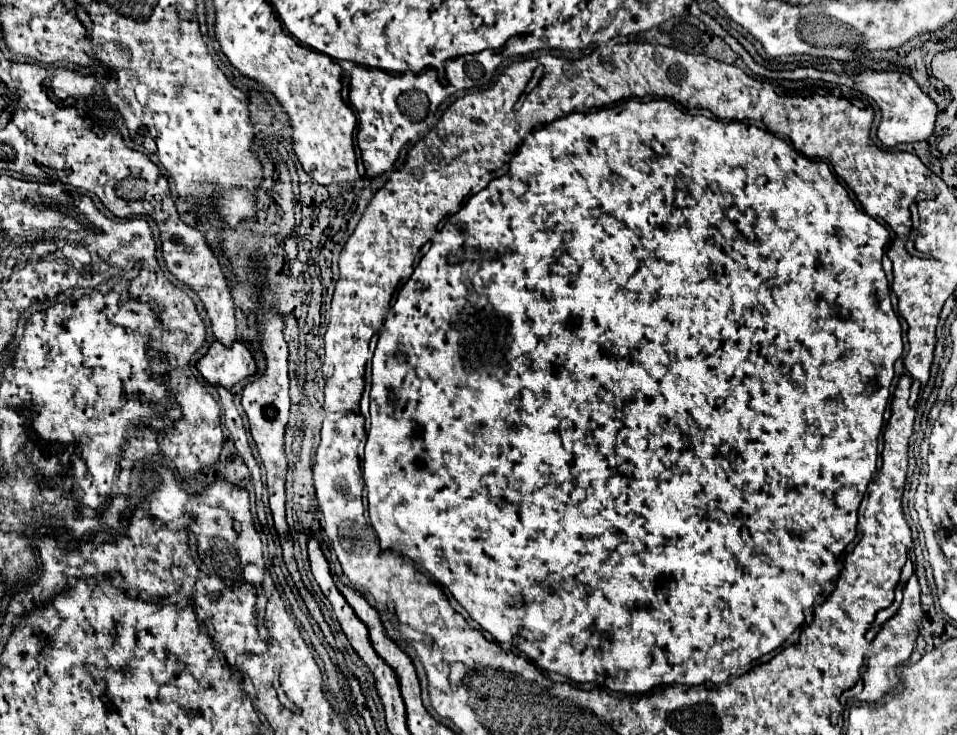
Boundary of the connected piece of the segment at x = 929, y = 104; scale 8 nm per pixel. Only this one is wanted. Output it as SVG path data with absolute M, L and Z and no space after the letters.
M863 71L853 79L855 89L871 97L881 109L881 123L877 127L877 139L883 145L897 145L897 143L911 143L923 141L933 135L937 105L919 89L919 85L911 79L911 75L901 71Z

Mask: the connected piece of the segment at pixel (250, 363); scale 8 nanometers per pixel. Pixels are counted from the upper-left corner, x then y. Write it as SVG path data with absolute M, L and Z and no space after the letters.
M213 341L209 351L195 363L197 371L213 385L233 387L237 381L255 375L255 361L245 345L235 341L231 347Z

